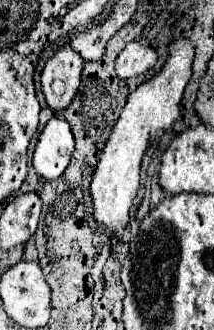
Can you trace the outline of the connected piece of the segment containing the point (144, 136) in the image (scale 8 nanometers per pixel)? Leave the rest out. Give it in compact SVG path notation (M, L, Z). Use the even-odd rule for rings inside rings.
M175 38L169 44L169 58L163 70L151 80L139 84L127 98L127 104L121 110L117 124L109 140L103 146L97 168L93 170L91 194L93 194L93 216L105 228L111 230L111 242L117 242L123 234L123 228L129 222L129 208L139 190L139 168L141 158L149 146L149 138L155 138L159 130L165 130L179 118L179 104L185 92L185 86L191 78L191 64L195 56L195 44L189 38Z

